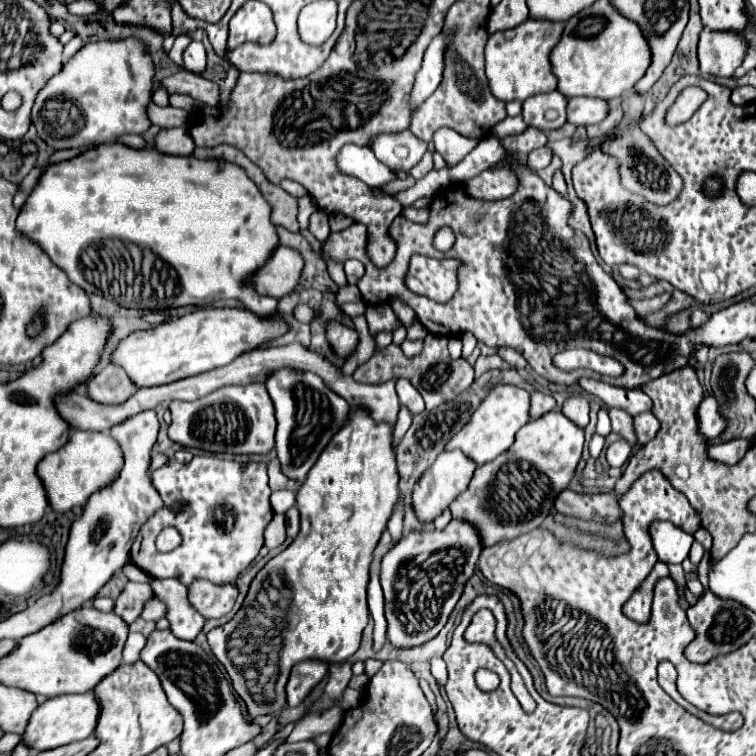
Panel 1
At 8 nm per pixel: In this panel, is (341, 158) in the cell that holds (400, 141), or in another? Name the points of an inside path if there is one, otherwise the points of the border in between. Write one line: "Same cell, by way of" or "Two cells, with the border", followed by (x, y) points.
Two cells, with the border (366, 147), (371, 150), (371, 154), (374, 154), (378, 161), (381, 161), (395, 172)

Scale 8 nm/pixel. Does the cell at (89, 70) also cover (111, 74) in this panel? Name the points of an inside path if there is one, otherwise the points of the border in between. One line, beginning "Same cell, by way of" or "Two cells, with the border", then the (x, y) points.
Same cell, by way of (100, 73)

